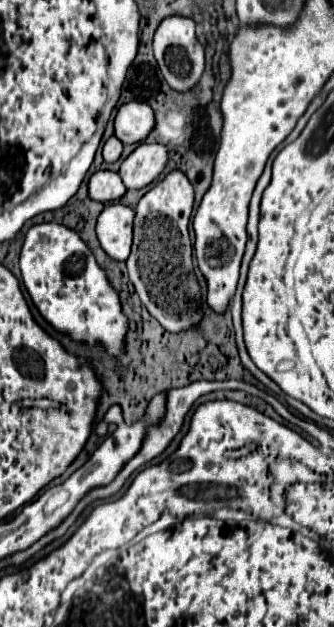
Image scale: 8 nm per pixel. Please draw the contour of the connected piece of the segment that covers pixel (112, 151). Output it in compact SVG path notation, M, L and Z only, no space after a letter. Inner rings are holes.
M112 136L112 138L106 140L104 150L102 150L102 156L104 156L104 160L108 164L112 164L112 162L116 162L122 156L122 150L124 150L124 144L116 136Z

